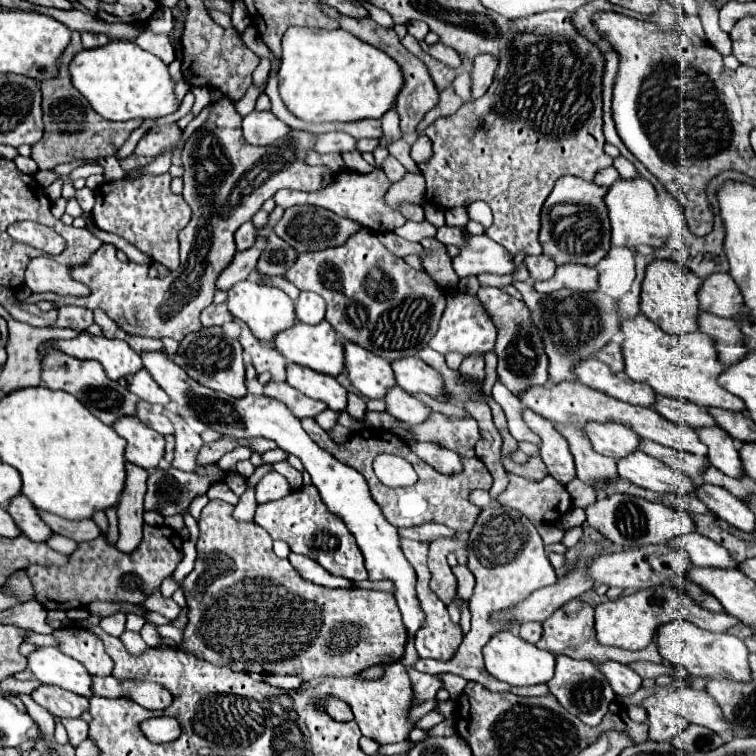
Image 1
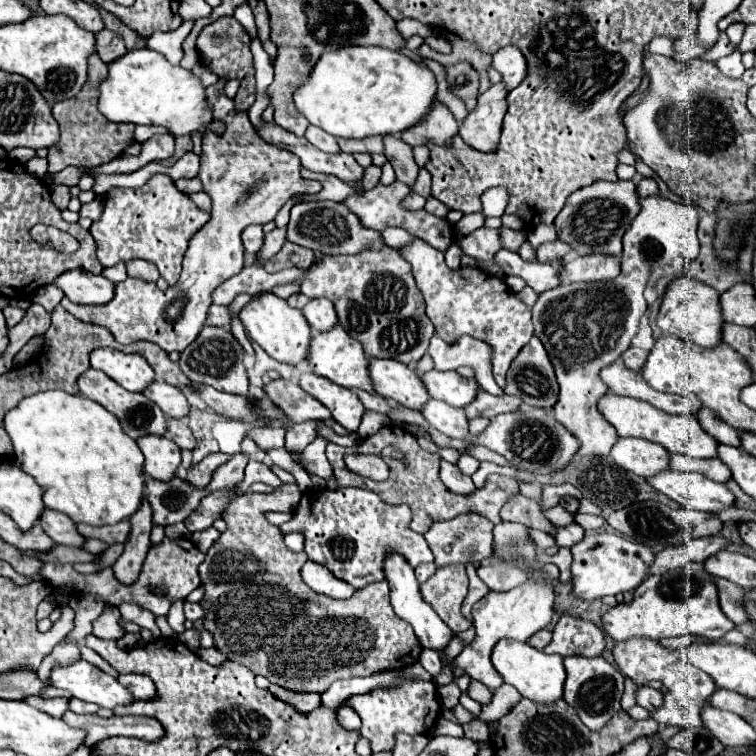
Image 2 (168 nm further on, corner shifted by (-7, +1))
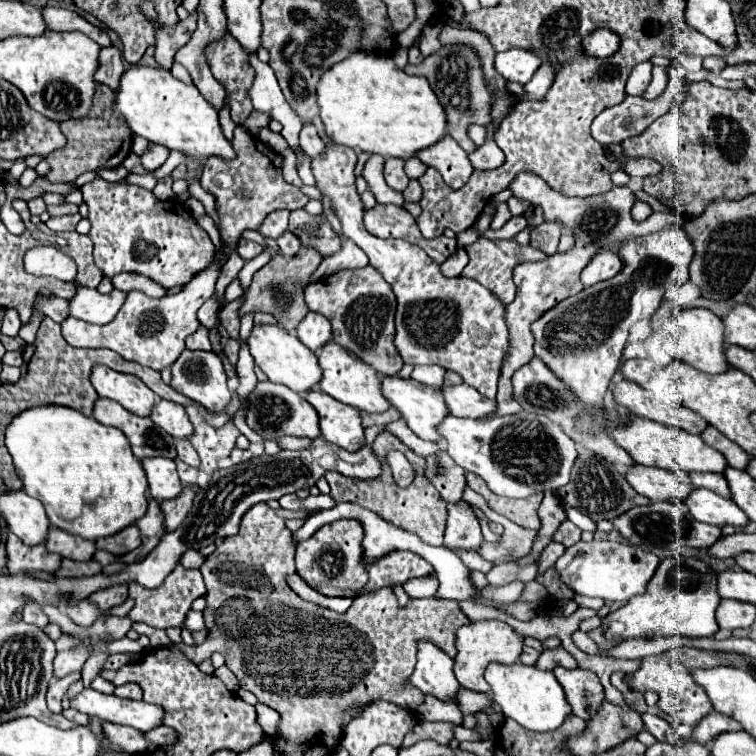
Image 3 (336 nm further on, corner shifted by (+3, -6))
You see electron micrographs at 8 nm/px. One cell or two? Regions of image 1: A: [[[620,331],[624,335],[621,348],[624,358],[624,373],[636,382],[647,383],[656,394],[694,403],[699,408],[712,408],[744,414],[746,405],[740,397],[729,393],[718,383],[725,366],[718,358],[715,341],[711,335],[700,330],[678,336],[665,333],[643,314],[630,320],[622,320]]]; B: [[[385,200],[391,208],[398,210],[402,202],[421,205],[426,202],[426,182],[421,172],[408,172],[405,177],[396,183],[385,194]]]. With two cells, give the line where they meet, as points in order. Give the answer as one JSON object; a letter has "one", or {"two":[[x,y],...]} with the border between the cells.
{"A":"one","B":"one"}

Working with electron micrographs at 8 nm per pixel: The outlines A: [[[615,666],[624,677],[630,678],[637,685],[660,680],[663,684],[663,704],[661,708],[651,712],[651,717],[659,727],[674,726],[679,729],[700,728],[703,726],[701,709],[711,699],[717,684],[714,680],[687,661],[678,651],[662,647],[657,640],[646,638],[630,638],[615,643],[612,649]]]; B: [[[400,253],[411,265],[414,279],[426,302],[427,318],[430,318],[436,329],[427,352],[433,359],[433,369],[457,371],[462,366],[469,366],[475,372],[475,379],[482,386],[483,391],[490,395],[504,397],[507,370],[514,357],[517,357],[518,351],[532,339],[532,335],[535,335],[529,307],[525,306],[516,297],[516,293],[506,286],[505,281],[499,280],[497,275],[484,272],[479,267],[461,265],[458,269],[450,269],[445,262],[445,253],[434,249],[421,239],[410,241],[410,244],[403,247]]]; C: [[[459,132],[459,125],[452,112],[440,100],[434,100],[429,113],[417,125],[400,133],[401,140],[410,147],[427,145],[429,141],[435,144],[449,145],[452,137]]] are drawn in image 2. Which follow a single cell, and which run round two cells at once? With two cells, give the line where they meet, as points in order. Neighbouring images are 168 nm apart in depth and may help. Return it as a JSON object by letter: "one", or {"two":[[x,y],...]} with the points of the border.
{"A":"one","B":{"two":[[435,334],[449,342],[463,334],[483,340],[490,347],[493,378],[503,389]]},"C":"one"}

